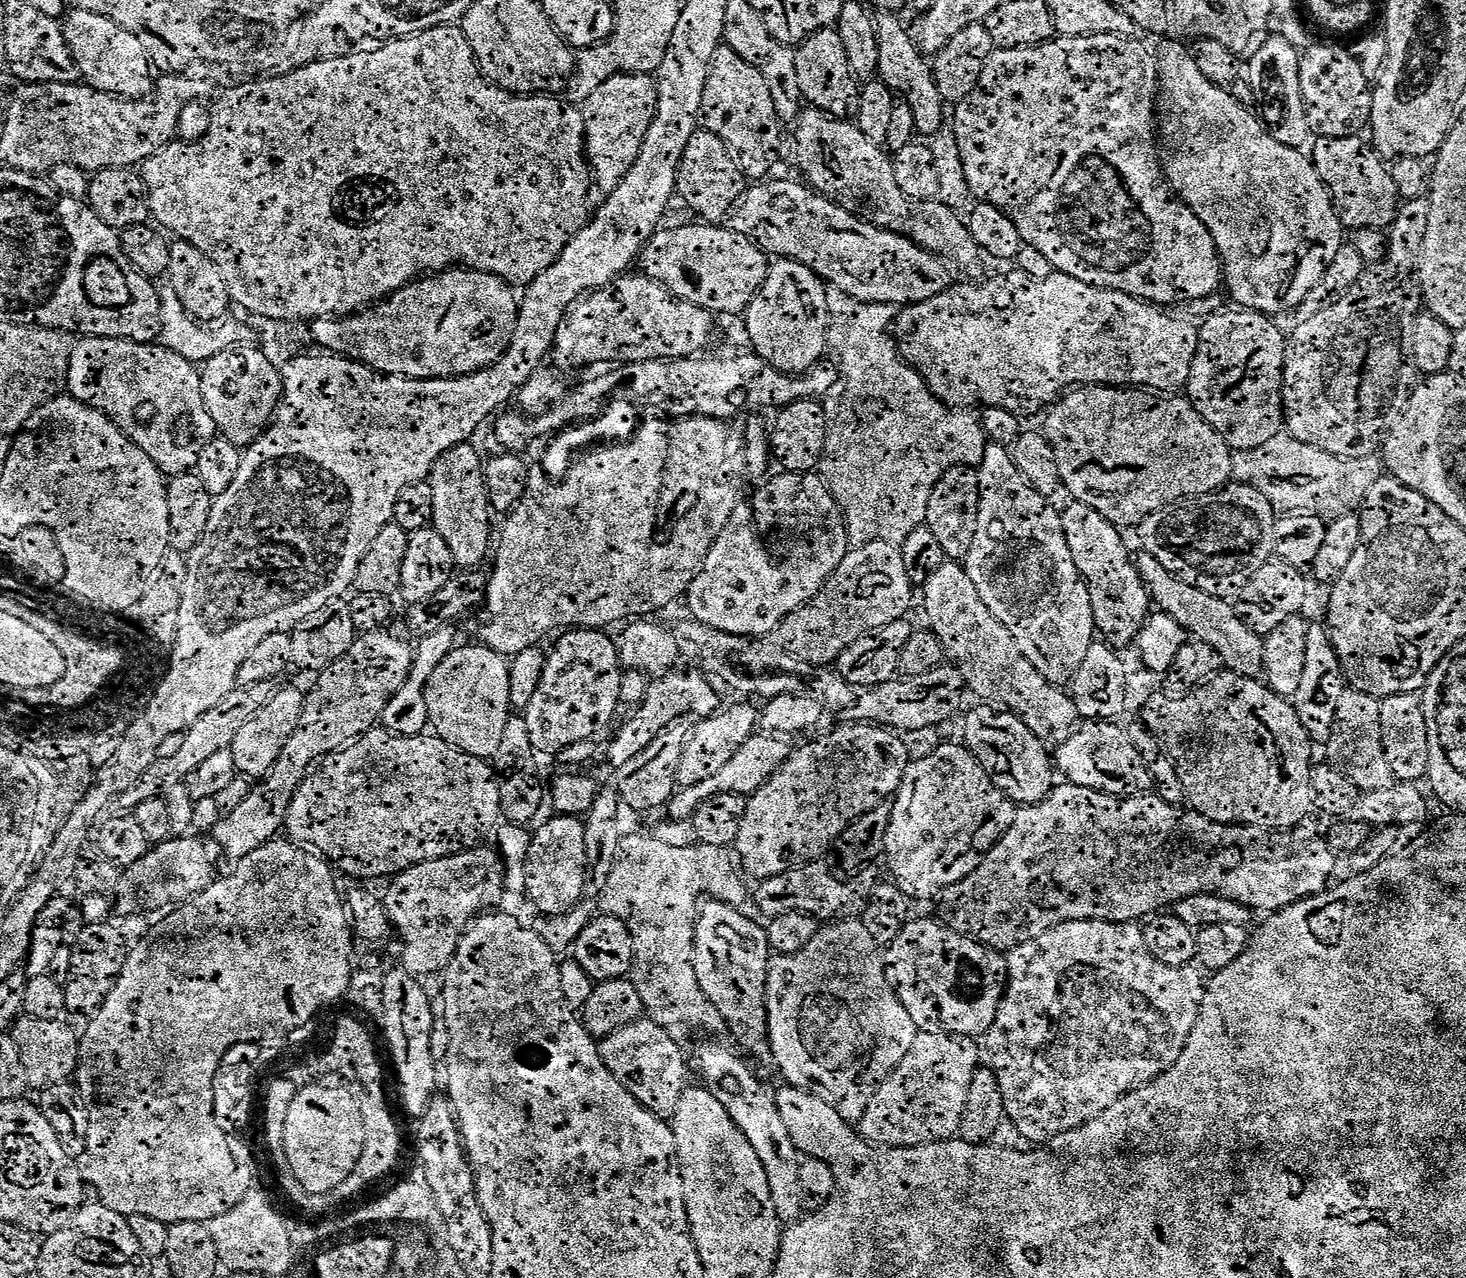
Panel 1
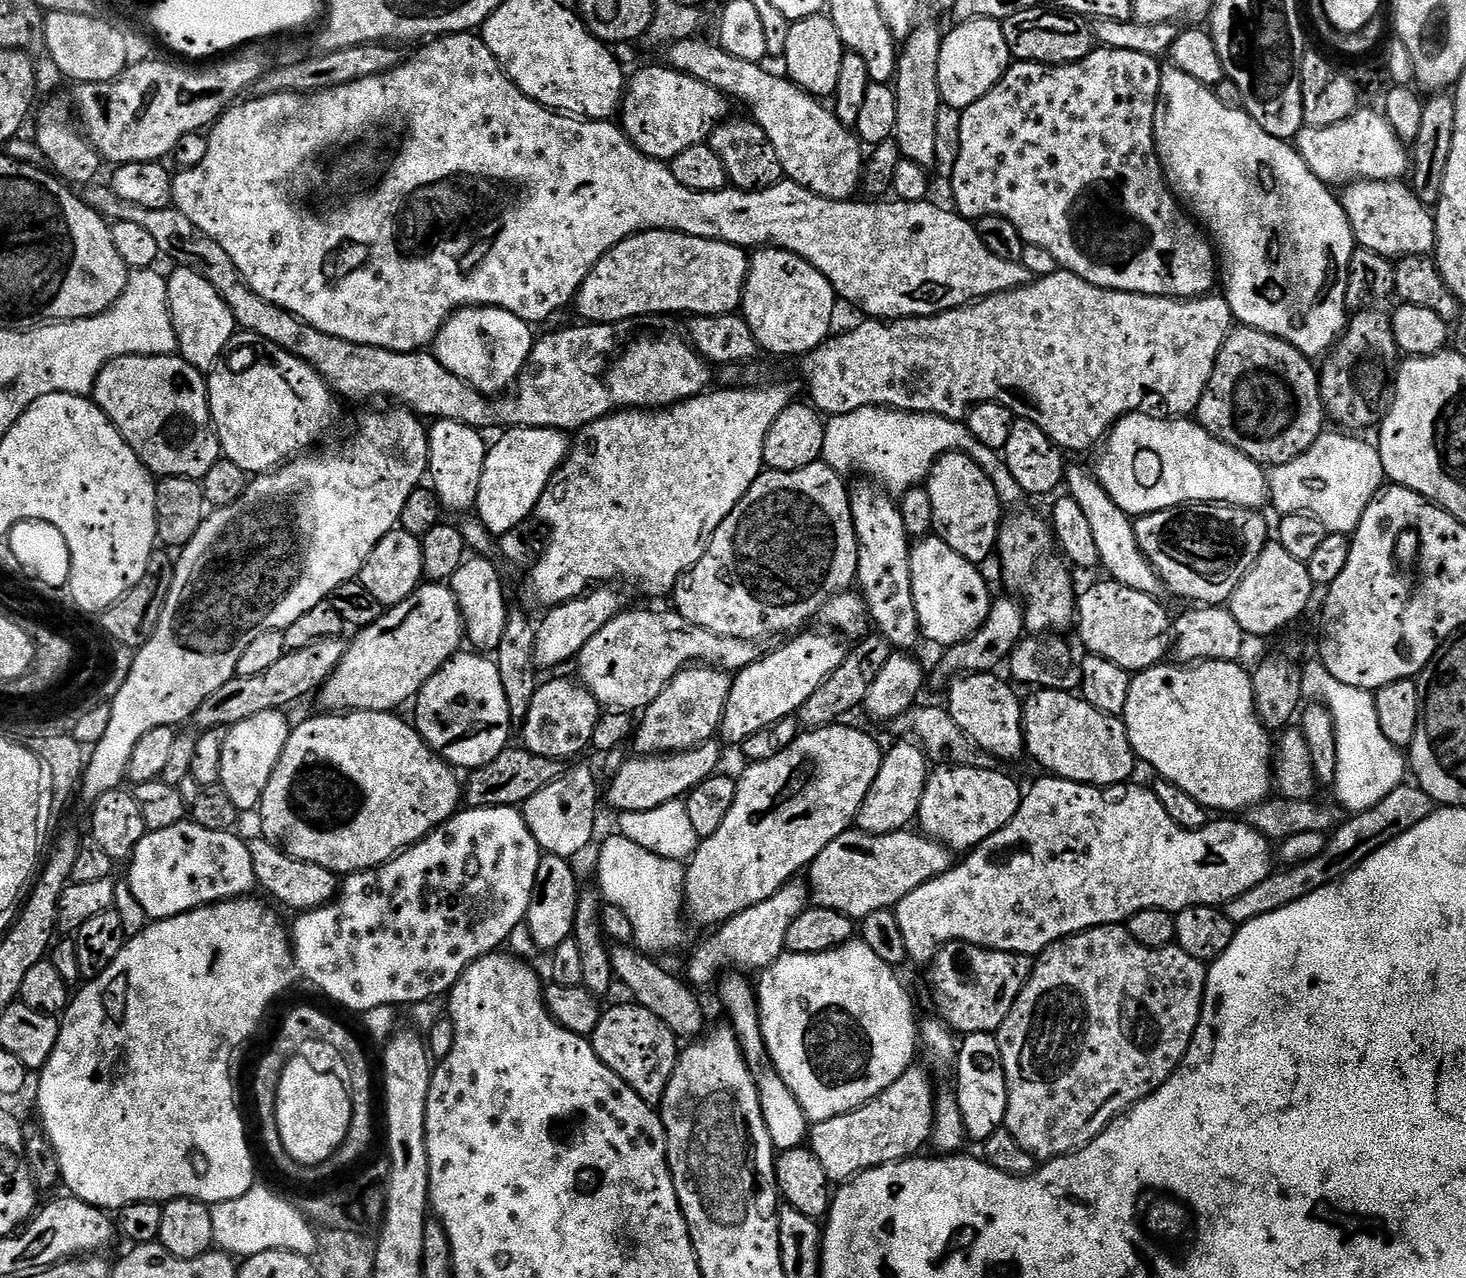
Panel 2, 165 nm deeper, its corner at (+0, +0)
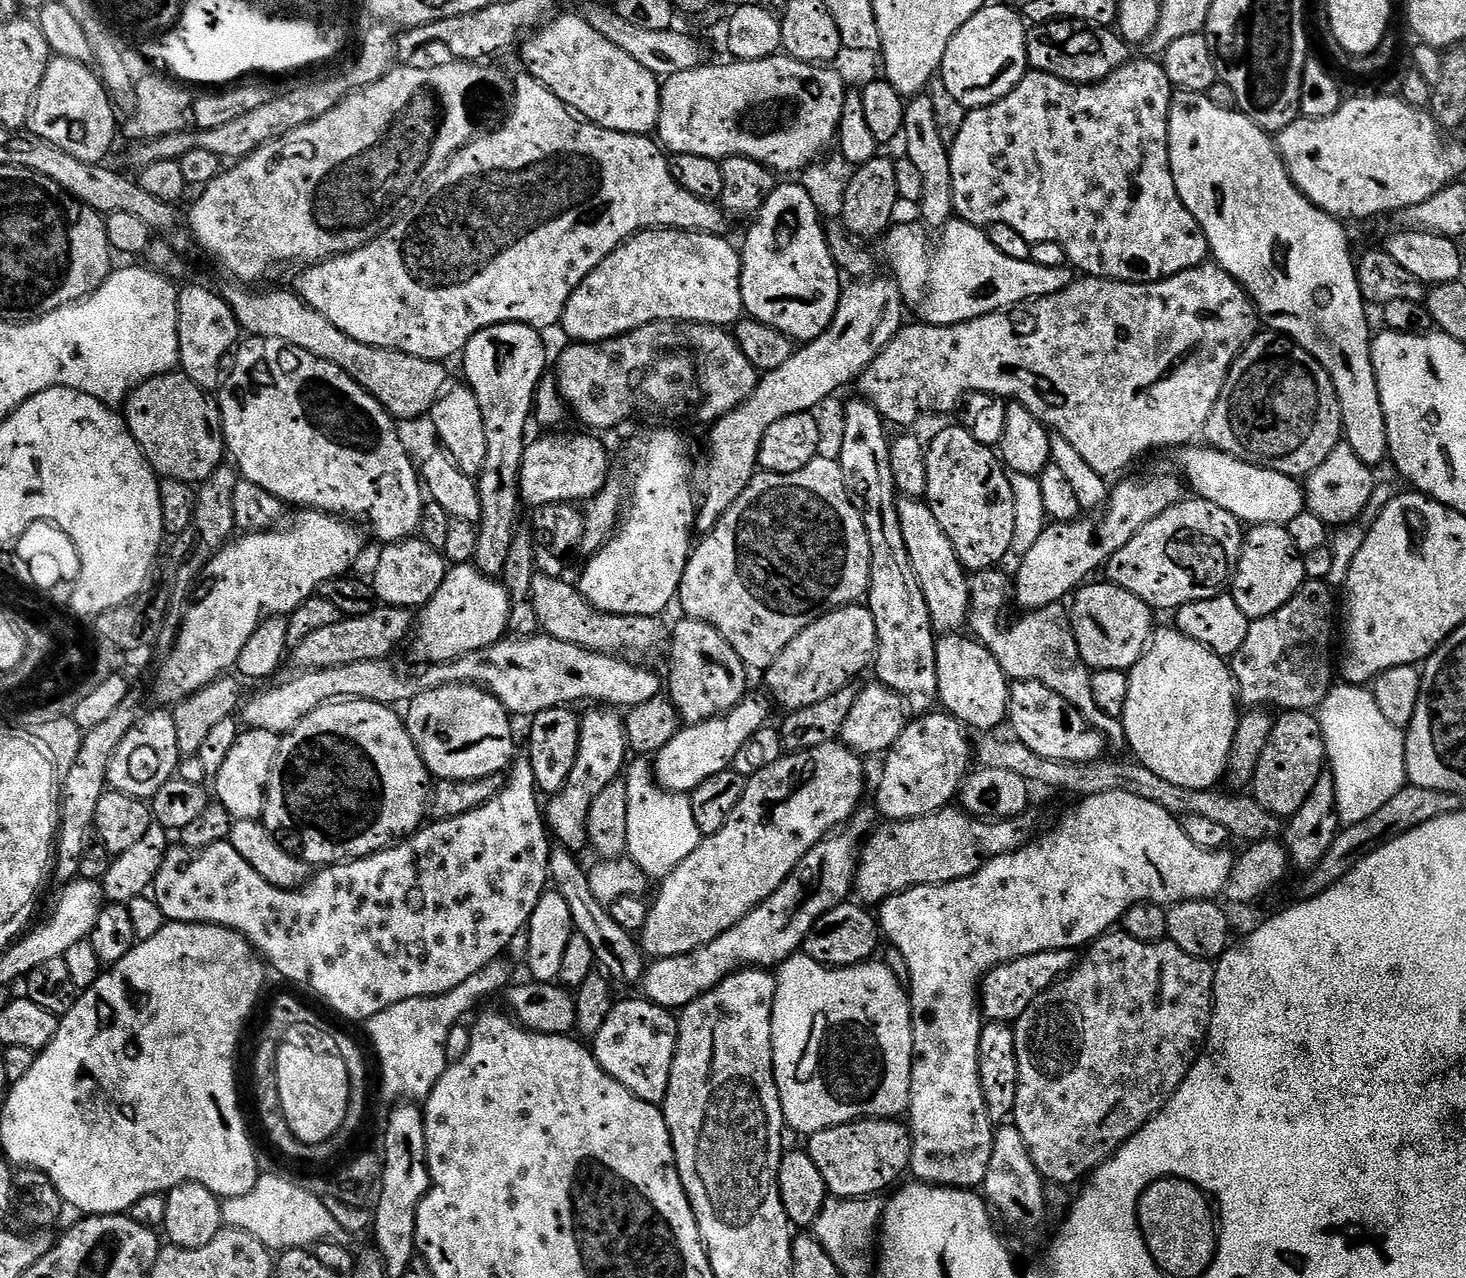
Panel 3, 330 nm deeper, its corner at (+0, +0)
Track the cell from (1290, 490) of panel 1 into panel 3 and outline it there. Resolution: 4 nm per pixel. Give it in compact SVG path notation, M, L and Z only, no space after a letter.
M1347 442L1337 444L1335 450L1306 478L1307 511L1318 514L1322 522L1329 526L1348 524L1356 520L1368 508L1372 495L1376 492L1376 480L1372 477L1373 469L1351 448Z

